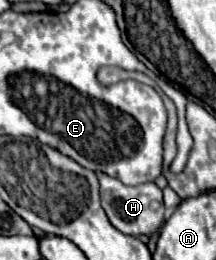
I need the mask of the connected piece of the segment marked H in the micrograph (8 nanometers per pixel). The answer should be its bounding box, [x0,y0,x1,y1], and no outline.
[98,174,164,236]

